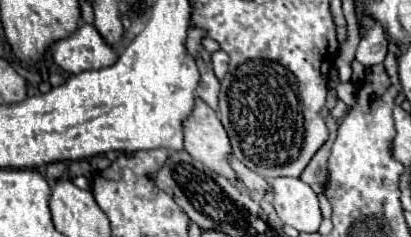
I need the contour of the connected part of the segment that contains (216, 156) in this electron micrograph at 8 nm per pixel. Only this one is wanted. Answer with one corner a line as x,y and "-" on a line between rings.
195,99
195,111
185,123
185,151
207,169
227,177
231,183
237,183
237,175
229,165
233,151
227,131
223,129
217,113
201,99

